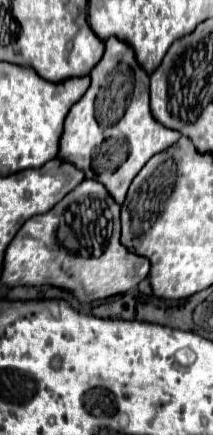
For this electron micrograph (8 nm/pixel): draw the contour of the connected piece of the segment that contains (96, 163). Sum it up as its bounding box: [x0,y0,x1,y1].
[59,37,181,203]

